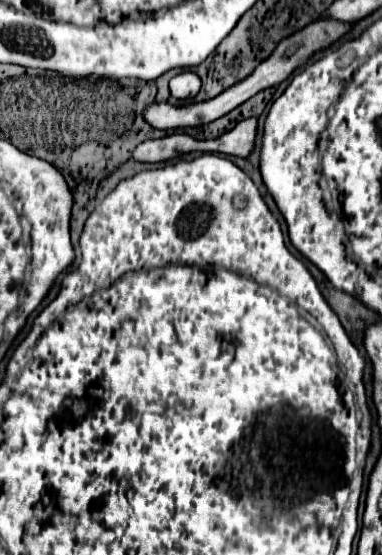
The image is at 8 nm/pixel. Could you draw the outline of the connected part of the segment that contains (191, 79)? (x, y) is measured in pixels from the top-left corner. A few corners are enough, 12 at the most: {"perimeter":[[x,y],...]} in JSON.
{"perimeter":[[195,72],[171,78],[173,98],[195,98],[201,80]]}

